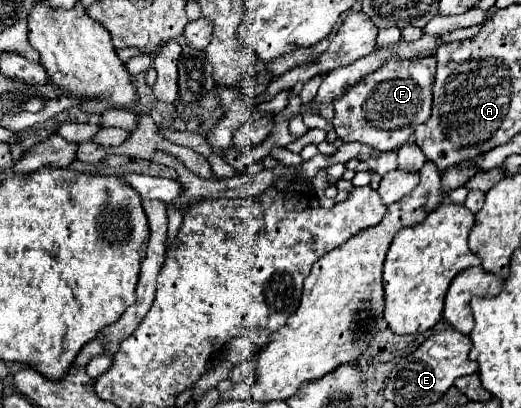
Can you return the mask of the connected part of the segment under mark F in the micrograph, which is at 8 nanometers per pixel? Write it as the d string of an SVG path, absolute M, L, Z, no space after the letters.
M432 55L414 59L386 59L380 69L360 79L362 83L348 87L346 93L336 99L336 117L332 121L334 131L344 143L358 141L372 145L378 151L394 151L402 147L412 137L416 125L430 117L434 75L436 59Z

